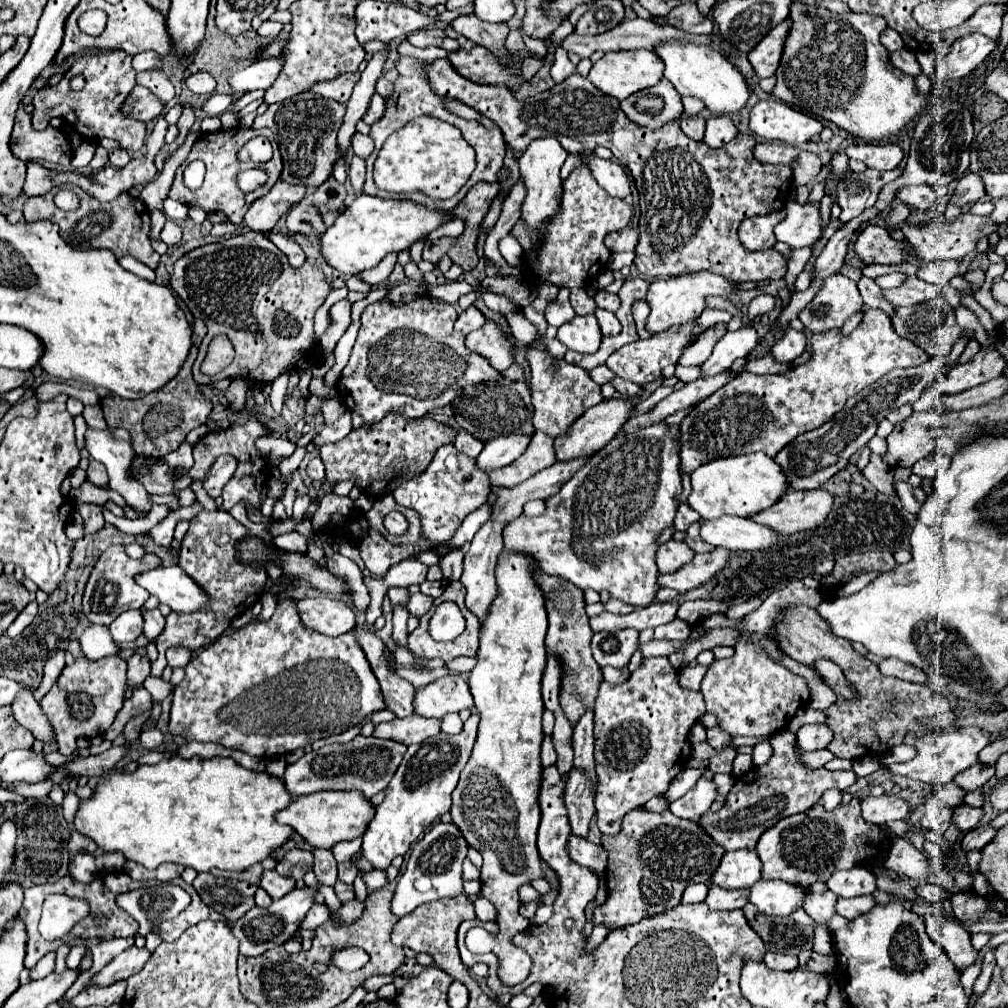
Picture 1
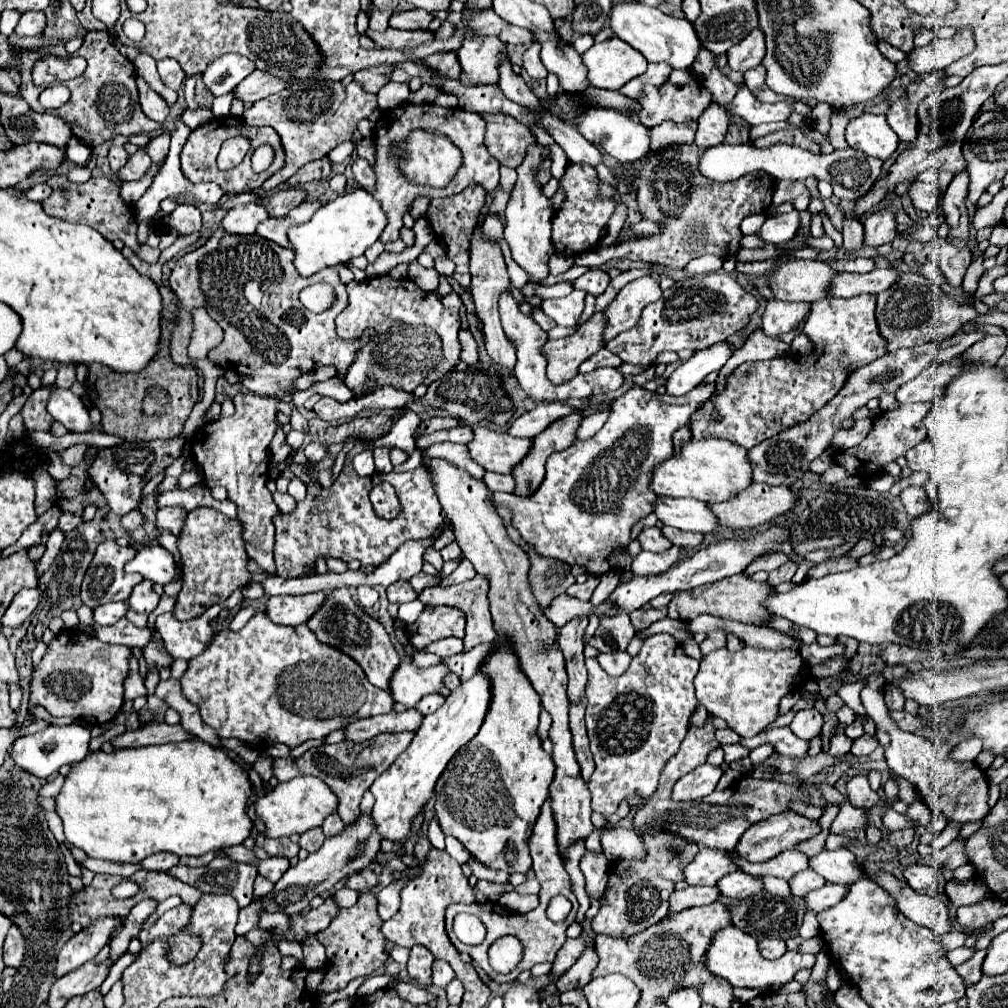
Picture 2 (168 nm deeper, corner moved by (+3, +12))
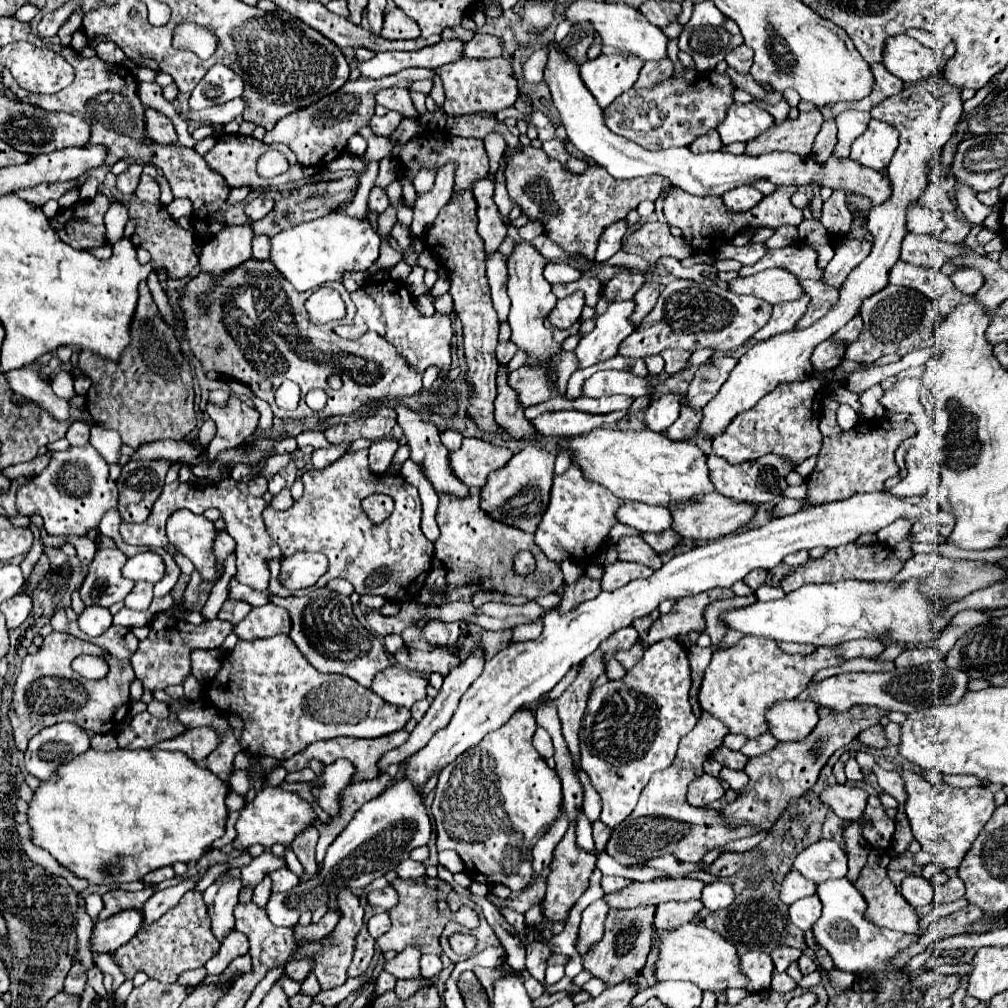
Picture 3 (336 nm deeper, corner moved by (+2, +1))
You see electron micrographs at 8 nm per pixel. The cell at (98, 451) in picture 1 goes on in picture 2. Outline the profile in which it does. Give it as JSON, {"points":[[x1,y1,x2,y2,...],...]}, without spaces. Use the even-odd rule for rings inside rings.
{"points":[[47,385,47,389,51,389,47,411,53,419,61,421,67,429,75,429,75,431,97,431,99,429,91,423,83,401,71,389,61,389,57,385]]}

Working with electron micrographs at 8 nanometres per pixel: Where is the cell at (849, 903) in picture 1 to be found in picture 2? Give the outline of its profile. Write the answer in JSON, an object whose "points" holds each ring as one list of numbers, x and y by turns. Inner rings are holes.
{"points":[[825,883,823,887,813,889,811,893,807,893,807,895,803,897,803,901,805,901,805,907,807,907,809,911,819,913,819,911,825,911,825,909,833,907,843,895,845,895,845,887,843,887,843,885]]}

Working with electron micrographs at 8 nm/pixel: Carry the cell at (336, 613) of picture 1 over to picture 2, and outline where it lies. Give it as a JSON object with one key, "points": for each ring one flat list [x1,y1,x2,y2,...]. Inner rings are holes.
{"points":[[307,593,307,595,281,595,269,597,265,605,265,615,279,625,301,625,321,607,325,595]]}

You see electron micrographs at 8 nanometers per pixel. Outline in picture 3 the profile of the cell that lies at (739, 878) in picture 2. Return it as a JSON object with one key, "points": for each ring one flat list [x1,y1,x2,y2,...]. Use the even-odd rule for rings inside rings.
{"points":[[714,882,702,890,702,902,712,912,734,904,734,896,736,896,736,892,732,890,732,886,728,882]]}

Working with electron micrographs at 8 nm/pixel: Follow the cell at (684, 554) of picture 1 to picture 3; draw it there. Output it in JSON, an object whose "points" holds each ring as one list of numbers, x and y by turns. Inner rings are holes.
{"points":[[626,536,618,542,618,556,620,560,628,562,640,562,644,566,650,566,654,570,662,568,662,558,654,548,650,548,640,536]]}

